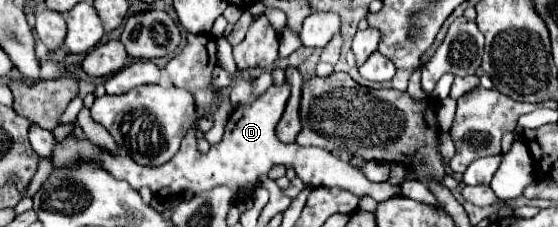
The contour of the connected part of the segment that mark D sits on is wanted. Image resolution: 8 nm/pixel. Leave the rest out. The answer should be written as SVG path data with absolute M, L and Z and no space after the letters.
M284 83L282 87L266 89L252 103L238 107L234 117L230 117L230 121L226 125L222 141L218 145L212 145L206 155L198 153L196 137L194 137L198 129L192 127L188 131L186 139L182 139L182 147L180 147L178 155L172 159L172 163L166 163L162 167L142 167L142 165L134 163L128 155L110 155L106 151L98 151L86 139L66 137L64 143L56 143L56 139L50 131L44 131L44 129L34 127L34 125L30 129L30 143L42 159L50 157L56 167L62 167L62 163L74 163L74 159L98 159L98 163L102 163L106 167L106 171L110 171L116 179L126 179L134 189L150 187L154 195L160 195L160 199L168 199L172 195L186 193L186 191L192 191L192 193L208 191L210 187L216 187L220 183L234 187L234 193L238 193L242 197L246 187L254 185L256 177L262 173L268 173L274 165L286 165L286 167L292 165L297 176L304 183L314 185L314 187L342 187L354 195L370 195L378 203L384 199L392 199L394 195L396 197L402 195L400 185L372 183L366 179L366 175L362 175L362 171L350 167L350 163L346 163L346 161L340 161L338 157L334 157L326 149L300 147L296 143L282 145L276 139L274 129L276 129L282 113L284 113L288 97L290 97L290 85Z

